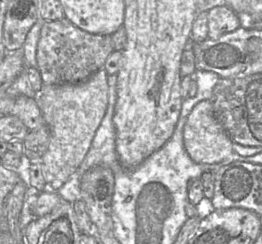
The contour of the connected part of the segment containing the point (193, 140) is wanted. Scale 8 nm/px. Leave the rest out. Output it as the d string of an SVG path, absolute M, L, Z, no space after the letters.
M210 100L194 106L184 126L183 138L188 155L196 163L219 163L233 152L233 141L214 116Z

